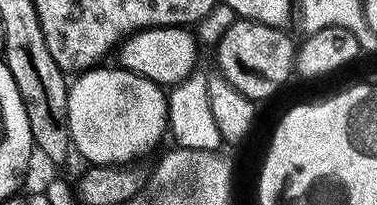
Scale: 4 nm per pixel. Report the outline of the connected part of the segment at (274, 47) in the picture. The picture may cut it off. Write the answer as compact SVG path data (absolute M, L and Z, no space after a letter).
M242 18L232 21L215 50L217 70L233 87L241 90L245 98L256 102L267 100L274 92L281 91L295 72L296 41L291 41L290 34L283 28Z

